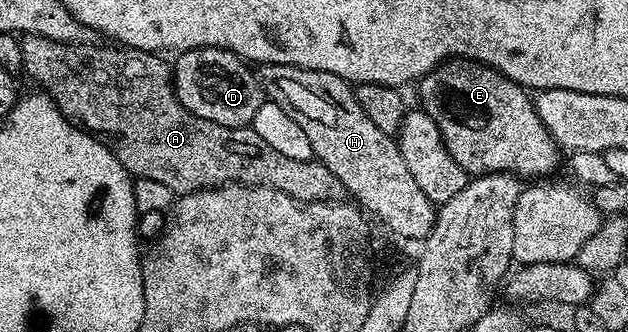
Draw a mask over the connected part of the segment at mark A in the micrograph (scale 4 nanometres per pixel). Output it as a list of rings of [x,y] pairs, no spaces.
[[[34,34],[24,35],[19,45],[23,74],[41,85],[38,87],[57,105],[66,120],[97,137],[134,179],[159,180],[159,184],[167,184],[167,188],[171,188],[177,196],[215,186],[240,184],[275,188],[279,192],[287,192],[287,196],[300,202],[340,202],[346,197],[343,184],[335,172],[331,172],[322,162],[291,160],[275,152],[275,148],[270,148],[251,128],[227,128],[187,112],[187,108],[183,108],[175,96],[170,63],[164,62],[160,53],[130,50],[117,44],[101,46],[56,42]]]

